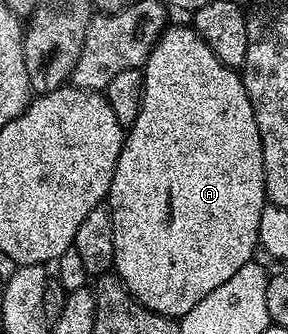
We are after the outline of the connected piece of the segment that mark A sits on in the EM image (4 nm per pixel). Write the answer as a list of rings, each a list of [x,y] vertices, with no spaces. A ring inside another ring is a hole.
[[[167,26],[162,36],[156,41],[146,58],[142,72],[142,104],[136,121],[125,132],[122,152],[116,165],[116,173],[112,177],[112,185],[108,196],[108,206],[112,213],[114,226],[114,265],[123,285],[130,290],[138,302],[143,303],[149,311],[158,315],[181,317],[187,315],[192,305],[204,301],[212,289],[220,289],[236,269],[255,258],[254,250],[259,250],[258,230],[260,229],[260,215],[264,211],[268,200],[264,185],[264,153],[260,141],[260,129],[256,125],[254,106],[242,84],[242,76],[233,67],[226,67],[212,53],[212,49],[198,36],[193,26]]]

